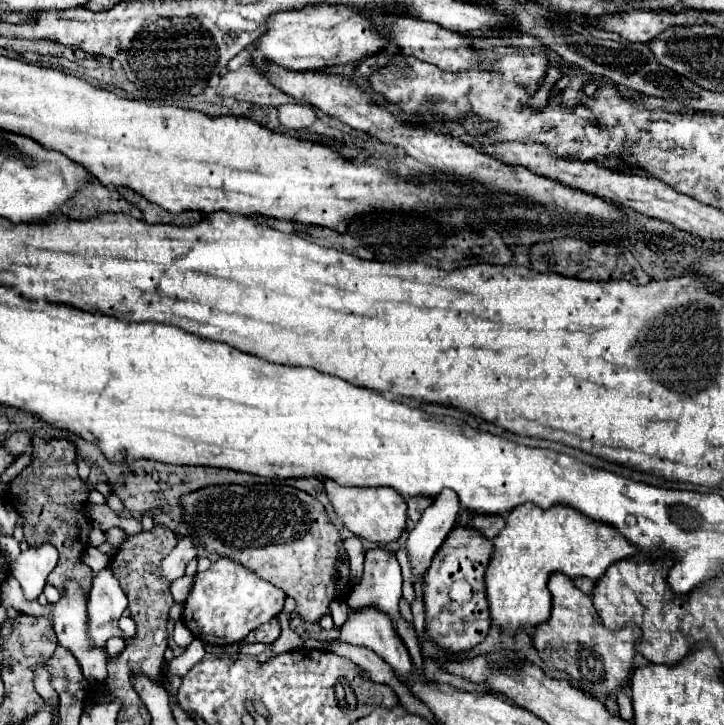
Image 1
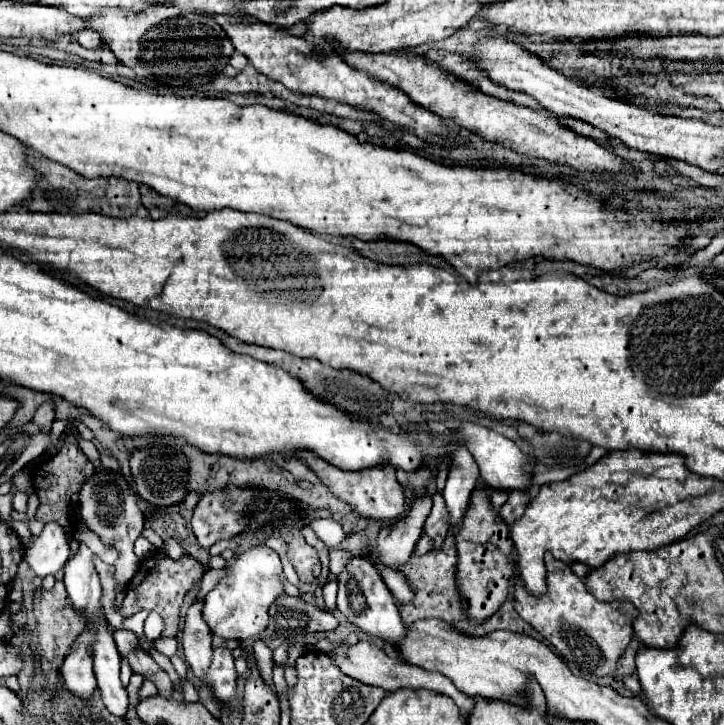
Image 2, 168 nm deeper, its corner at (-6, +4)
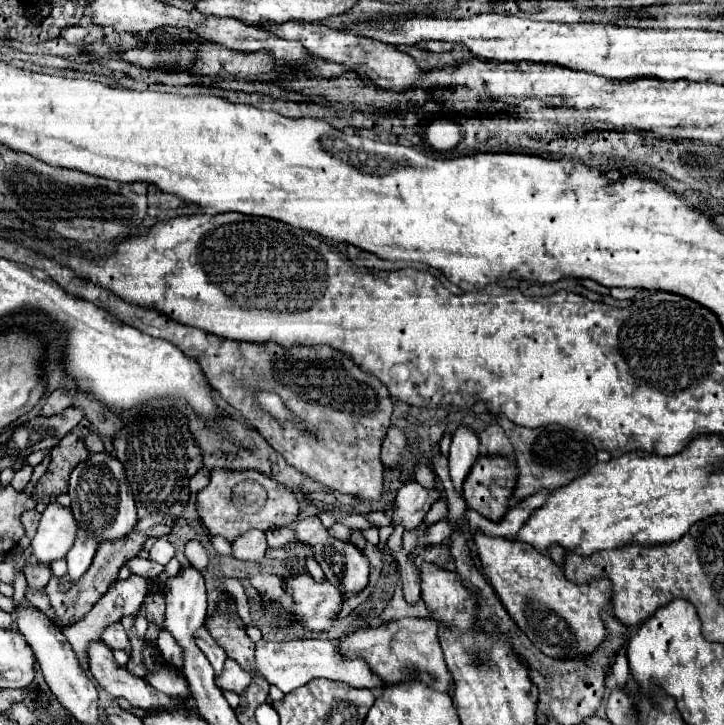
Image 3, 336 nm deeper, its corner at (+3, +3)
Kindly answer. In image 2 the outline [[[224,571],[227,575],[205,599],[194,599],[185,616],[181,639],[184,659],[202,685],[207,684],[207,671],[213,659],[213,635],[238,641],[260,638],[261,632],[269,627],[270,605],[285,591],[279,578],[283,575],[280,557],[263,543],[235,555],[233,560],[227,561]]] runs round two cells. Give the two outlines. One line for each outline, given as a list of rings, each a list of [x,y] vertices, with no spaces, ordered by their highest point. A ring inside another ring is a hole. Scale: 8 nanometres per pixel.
[[[263,543],[250,548],[244,553],[235,555],[233,560],[227,561],[224,571],[227,575],[220,580],[214,589],[205,596],[203,603],[203,617],[213,635],[231,640],[256,640],[261,637],[261,632],[269,627],[269,608],[272,602],[284,593],[284,585],[279,576],[283,575],[282,562],[274,550]]]
[[[194,599],[192,606],[186,612],[183,638],[181,643],[187,666],[200,680],[200,684],[207,684],[207,671],[213,659],[213,632],[203,617],[203,603],[205,599]]]

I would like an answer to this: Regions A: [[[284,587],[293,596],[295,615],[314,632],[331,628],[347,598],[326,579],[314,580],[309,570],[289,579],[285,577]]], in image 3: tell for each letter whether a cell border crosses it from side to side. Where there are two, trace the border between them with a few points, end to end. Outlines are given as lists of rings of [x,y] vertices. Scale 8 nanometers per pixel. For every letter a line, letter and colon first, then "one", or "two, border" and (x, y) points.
A: one

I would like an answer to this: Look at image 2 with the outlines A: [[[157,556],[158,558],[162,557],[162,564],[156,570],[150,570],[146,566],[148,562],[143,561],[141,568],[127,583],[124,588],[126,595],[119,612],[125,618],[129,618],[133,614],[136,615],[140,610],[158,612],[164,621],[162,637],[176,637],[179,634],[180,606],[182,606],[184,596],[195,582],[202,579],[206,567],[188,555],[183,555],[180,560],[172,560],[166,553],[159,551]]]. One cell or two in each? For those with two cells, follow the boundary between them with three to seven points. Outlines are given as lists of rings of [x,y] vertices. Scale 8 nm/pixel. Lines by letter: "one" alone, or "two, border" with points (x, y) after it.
A: one

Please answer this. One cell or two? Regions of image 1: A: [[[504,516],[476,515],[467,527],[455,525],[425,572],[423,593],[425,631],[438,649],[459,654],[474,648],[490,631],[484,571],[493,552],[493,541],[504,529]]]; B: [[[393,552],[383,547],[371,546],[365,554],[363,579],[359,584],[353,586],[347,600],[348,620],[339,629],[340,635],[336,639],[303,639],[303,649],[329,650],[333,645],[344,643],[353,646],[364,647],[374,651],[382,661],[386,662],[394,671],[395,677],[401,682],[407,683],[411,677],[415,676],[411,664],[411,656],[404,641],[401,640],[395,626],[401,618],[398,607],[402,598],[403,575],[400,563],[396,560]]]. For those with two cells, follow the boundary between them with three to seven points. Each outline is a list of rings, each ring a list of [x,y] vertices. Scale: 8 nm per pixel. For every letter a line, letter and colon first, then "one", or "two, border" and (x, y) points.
A: two, border (467, 527), (474, 529), (492, 541)
B: two, border (348, 609), (359, 610), (367, 607), (379, 609), (394, 626)

